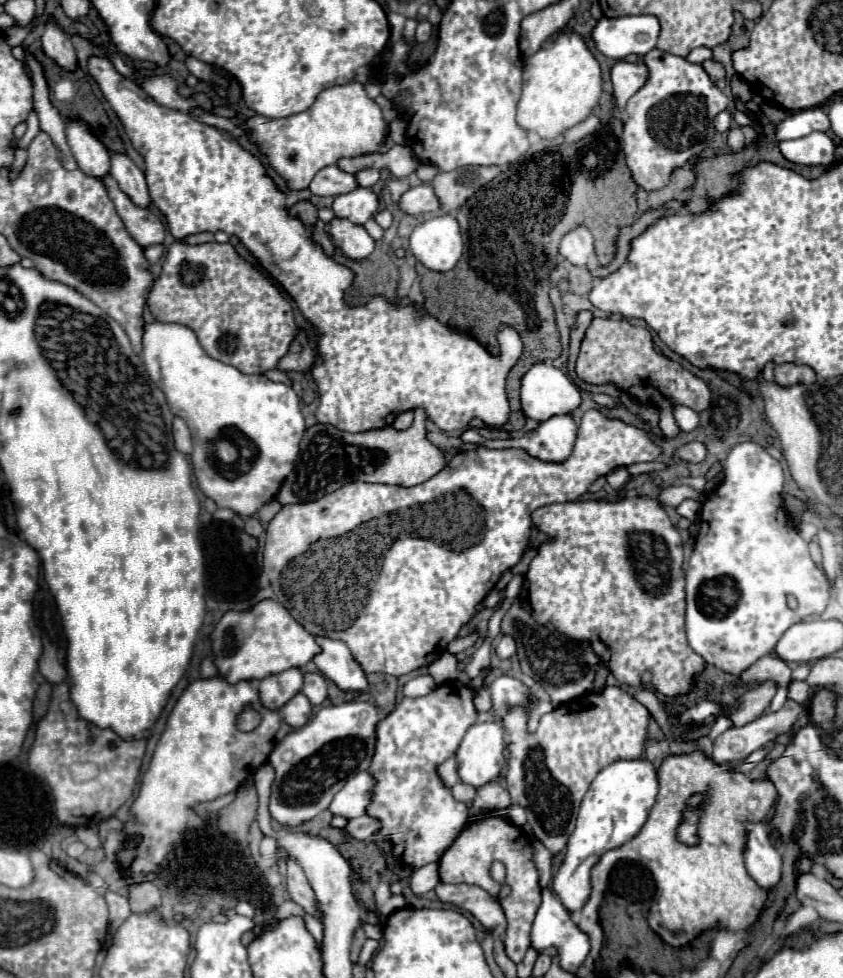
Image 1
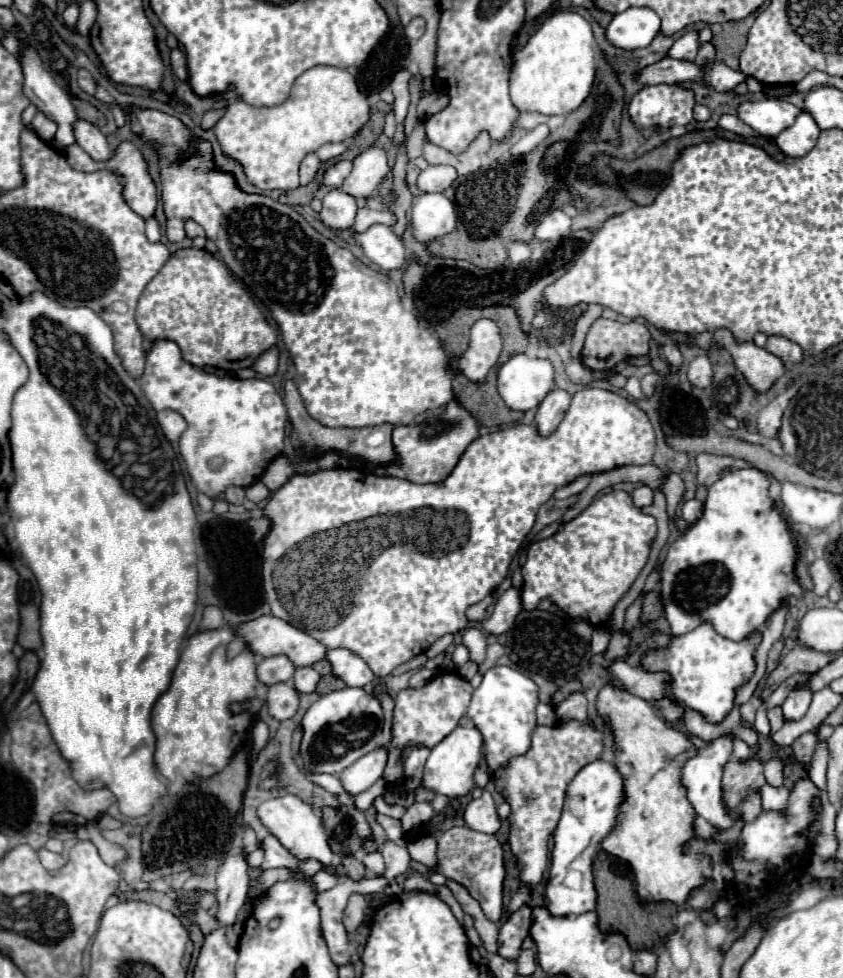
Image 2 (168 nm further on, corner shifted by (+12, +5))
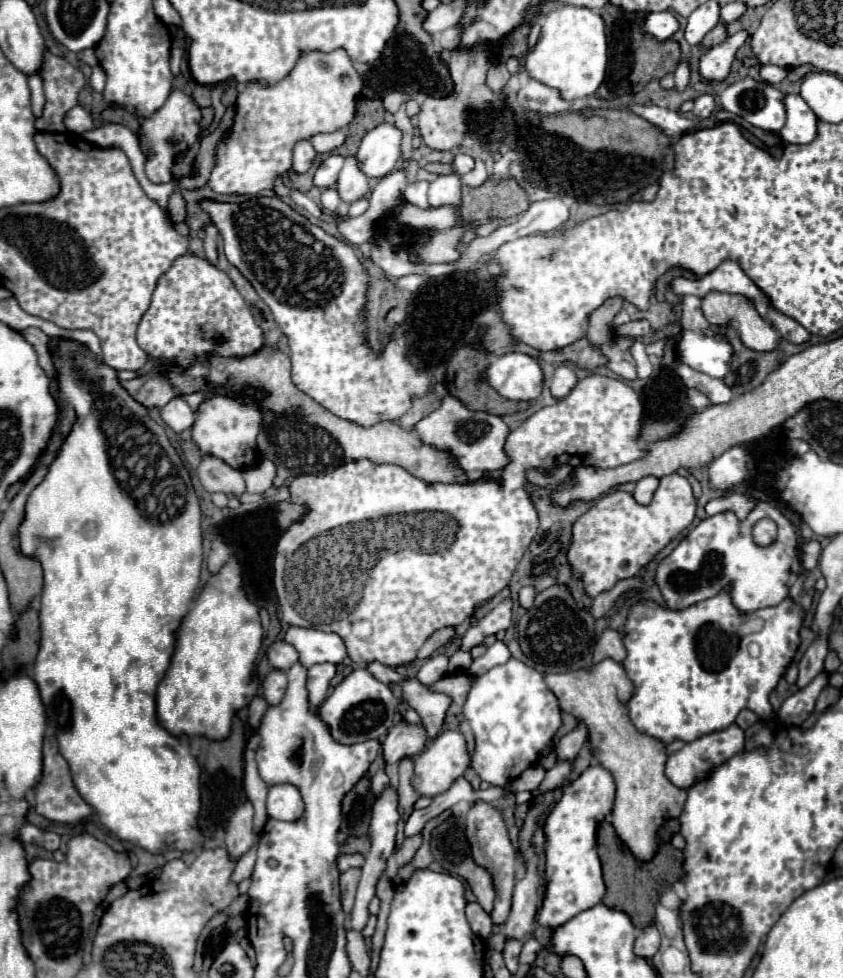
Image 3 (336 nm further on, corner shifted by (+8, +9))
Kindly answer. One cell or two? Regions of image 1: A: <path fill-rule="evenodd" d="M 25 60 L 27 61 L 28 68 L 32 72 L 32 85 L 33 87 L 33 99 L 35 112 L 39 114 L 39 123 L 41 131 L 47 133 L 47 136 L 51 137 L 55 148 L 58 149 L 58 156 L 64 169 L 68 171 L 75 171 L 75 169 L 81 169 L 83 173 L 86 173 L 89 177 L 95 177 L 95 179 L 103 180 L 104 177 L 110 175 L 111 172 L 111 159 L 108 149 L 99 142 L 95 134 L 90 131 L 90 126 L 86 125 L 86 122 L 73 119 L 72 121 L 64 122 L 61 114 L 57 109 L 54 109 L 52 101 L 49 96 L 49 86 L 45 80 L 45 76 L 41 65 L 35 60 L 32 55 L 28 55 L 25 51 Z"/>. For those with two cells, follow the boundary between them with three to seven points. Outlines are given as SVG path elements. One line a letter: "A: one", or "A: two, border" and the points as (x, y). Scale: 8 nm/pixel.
A: two, border (66, 122), (65, 134), (67, 144), (78, 167)

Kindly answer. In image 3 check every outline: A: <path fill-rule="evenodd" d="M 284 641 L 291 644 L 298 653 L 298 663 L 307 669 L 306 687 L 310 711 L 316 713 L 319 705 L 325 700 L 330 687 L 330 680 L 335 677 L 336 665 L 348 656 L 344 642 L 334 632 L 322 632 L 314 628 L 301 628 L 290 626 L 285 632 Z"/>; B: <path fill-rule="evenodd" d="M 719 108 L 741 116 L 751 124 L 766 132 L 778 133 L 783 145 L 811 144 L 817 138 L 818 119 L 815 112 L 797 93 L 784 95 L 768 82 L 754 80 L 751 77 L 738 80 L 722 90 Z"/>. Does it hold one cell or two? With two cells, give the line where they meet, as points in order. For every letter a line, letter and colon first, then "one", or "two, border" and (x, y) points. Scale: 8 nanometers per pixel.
A: two, border (335, 665), (330, 662), (314, 663), (307, 669)
B: two, border (785, 95), (783, 101), (786, 108), (786, 117), (784, 124), (778, 132)

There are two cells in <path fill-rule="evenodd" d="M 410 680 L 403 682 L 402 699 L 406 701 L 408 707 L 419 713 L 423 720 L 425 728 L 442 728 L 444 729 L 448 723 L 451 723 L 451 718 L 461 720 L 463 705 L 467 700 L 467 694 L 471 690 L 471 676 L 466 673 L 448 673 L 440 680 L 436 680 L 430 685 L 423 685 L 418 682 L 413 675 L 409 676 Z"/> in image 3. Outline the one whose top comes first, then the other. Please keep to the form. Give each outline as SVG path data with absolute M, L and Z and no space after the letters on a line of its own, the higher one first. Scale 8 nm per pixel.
M448 673L440 680L436 680L428 685L429 690L440 692L450 698L449 709L446 713L446 721L451 723L451 718L461 720L463 705L467 700L467 694L471 690L471 676L466 673Z
M413 675L410 680L403 682L402 699L406 701L408 707L419 713L425 728L442 728L447 726L447 709L449 709L450 698L440 692L429 690L428 685L418 682Z

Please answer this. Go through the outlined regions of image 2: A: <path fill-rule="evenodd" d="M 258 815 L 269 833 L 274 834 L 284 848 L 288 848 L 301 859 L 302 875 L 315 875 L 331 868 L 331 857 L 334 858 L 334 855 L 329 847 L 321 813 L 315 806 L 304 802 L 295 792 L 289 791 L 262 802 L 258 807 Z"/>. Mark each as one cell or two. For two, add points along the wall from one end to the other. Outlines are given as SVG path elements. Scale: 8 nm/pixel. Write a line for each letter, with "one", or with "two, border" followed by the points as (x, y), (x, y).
A: two, border (302, 861), (317, 859), (328, 868)

